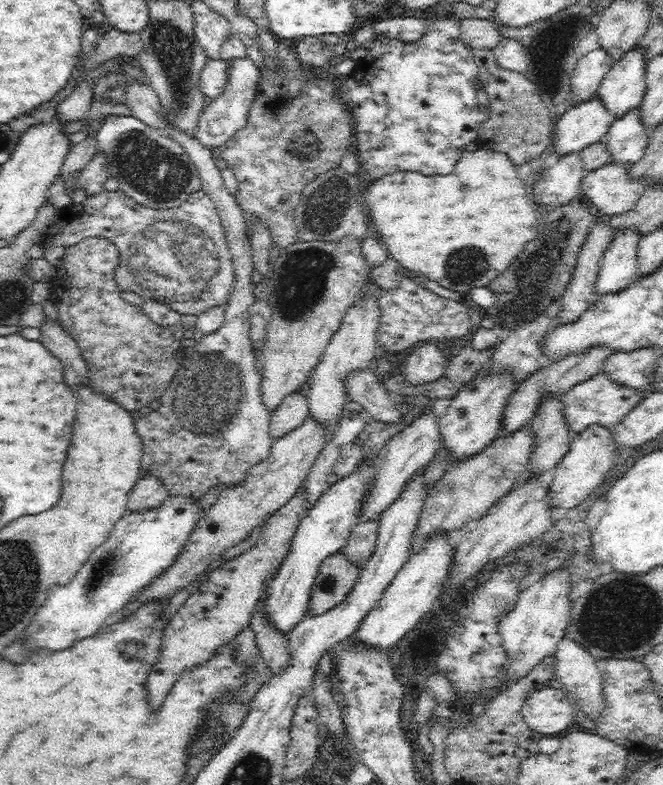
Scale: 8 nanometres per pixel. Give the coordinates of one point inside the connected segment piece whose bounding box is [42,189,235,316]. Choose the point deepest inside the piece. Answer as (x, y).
(180, 257)

